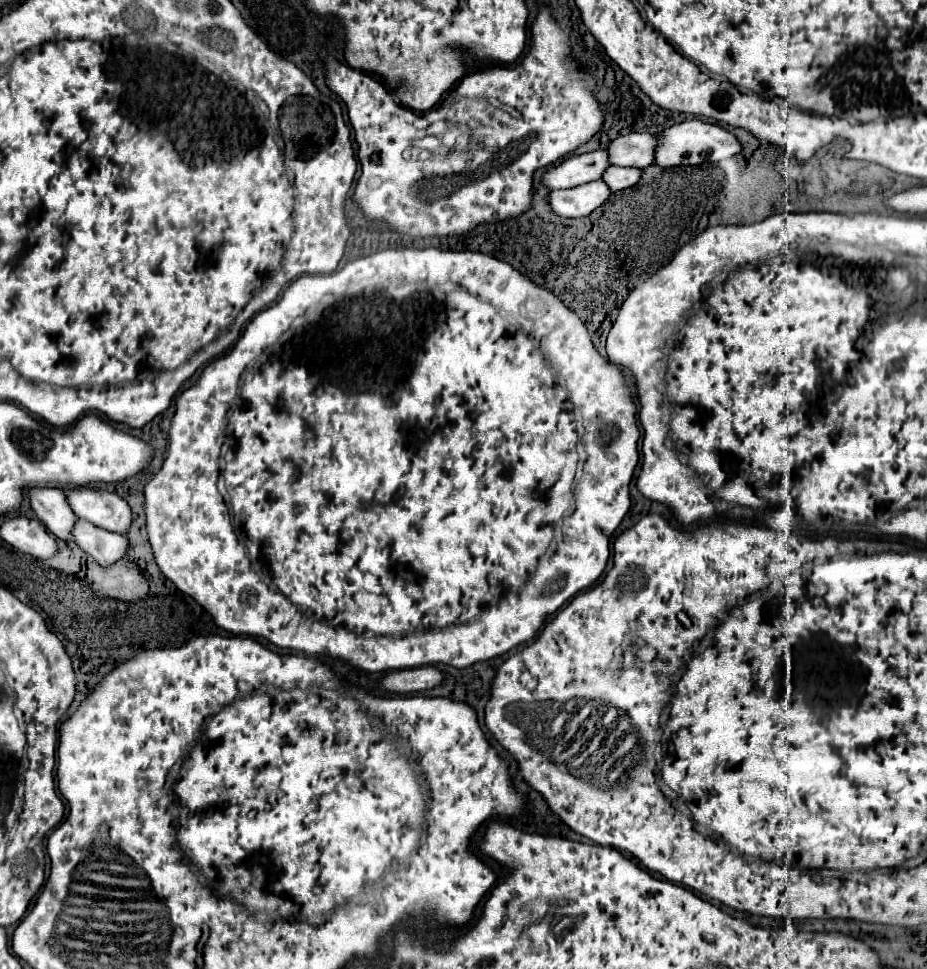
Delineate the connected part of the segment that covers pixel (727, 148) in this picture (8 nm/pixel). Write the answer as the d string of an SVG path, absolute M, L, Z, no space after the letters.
M686 120L660 132L660 144L656 148L656 164L658 166L680 166L680 164L694 166L702 162L720 162L724 158L738 154L740 150L742 150L742 144L726 128L718 124L700 122L700 120Z

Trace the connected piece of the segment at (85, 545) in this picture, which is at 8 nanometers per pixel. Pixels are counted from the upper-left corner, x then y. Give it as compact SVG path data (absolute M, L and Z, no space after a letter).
M78 520L74 526L74 540L100 566L110 566L122 560L130 548L130 542L124 534L102 530L86 520Z

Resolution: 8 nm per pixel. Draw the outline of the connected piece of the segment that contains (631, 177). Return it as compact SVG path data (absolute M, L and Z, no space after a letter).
M612 166L606 170L604 174L604 182L610 186L612 192L618 192L618 190L626 190L630 186L634 186L642 176L642 170L640 168L620 168L620 166Z

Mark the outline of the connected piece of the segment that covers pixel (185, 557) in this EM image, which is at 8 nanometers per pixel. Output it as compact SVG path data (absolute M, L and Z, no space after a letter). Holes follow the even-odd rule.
M347 243L344 257L333 274L307 275L293 281L276 304L252 318L234 348L212 360L196 386L180 394L172 418L166 460L162 470L154 474L144 488L146 530L162 574L206 608L220 628L232 634L260 636L280 648L300 650L310 656L328 654L330 658L346 660L368 672L392 672L428 664L466 668L502 656L510 648L534 638L548 616L602 576L610 556L610 536L630 508L628 486L638 464L636 442L640 438L634 416L636 406L622 370L596 352L584 322L550 291L526 280L526 276L510 264L480 252L434 247L364 248L362 252L364 256L348 248ZM232 400L236 408L230 416L230 430L236 438L236 448L232 448L226 458L226 488L232 498L234 522L230 522L227 506L216 488L220 476L218 460L226 439L227 414ZM579 443L588 454L588 460L579 460L576 452ZM578 461L584 474L582 482L576 486L576 508L562 522L562 542L554 552L546 552L554 540L556 522L570 506L570 490Z

